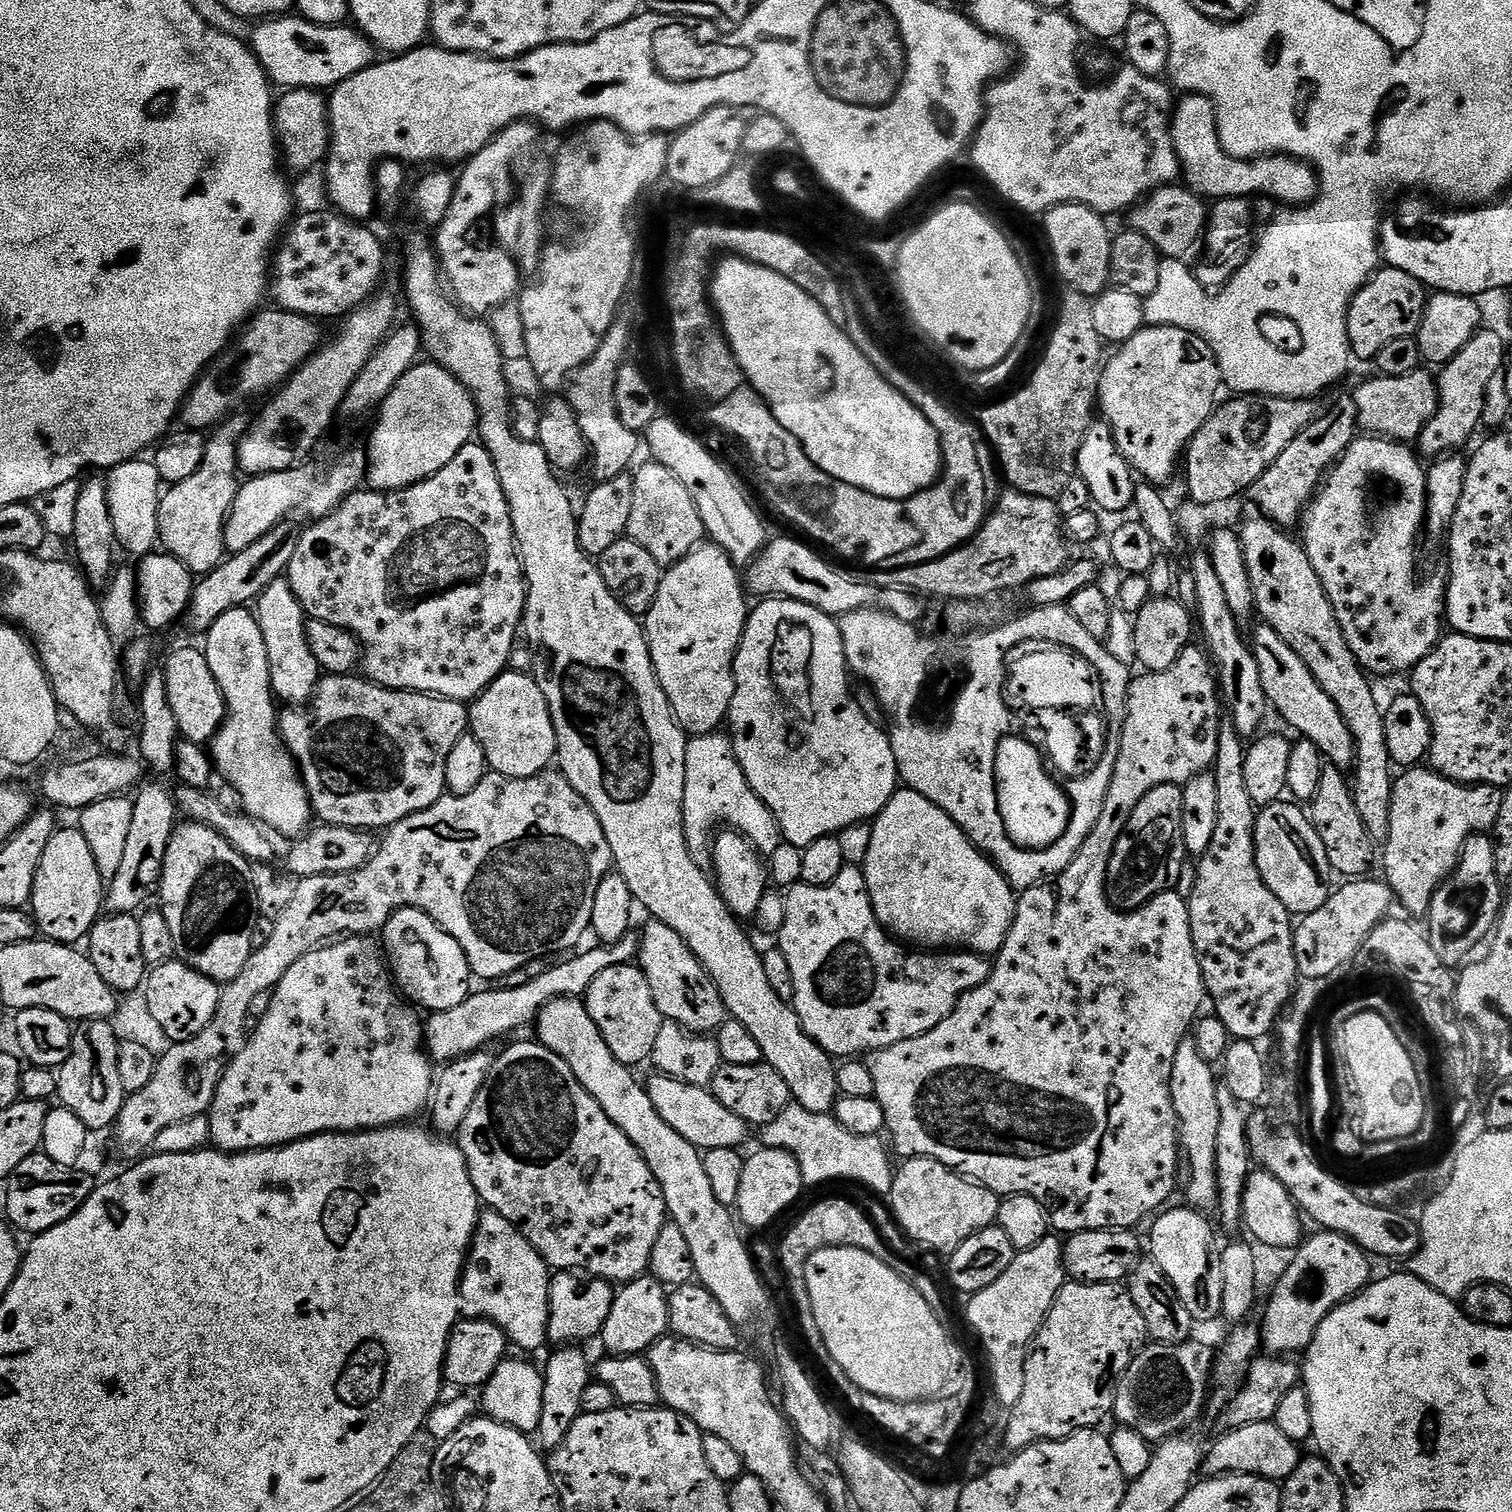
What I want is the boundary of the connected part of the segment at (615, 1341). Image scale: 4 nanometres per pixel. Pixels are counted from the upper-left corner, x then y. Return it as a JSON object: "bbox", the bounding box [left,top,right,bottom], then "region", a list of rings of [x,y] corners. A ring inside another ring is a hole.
{"bbox":[598,1274,669,1356],"region":[[[651,1274],[639,1276],[637,1280],[631,1280],[629,1284],[623,1285],[616,1292],[614,1302],[610,1306],[610,1314],[606,1318],[606,1326],[602,1326],[598,1337],[599,1343],[604,1343],[604,1352],[614,1356],[639,1356],[647,1353],[648,1349],[653,1348],[655,1344],[664,1336],[669,1335],[668,1326],[668,1297],[669,1289],[665,1288],[654,1279]]]}

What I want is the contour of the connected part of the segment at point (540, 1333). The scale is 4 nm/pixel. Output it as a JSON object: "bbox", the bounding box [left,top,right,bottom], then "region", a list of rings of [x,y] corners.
{"bbox":[460,1211,551,1350],"region":[[[481,1211],[460,1281],[461,1313],[467,1319],[494,1321],[515,1347],[538,1350],[549,1341],[551,1277],[546,1261],[513,1224],[502,1214]]]}

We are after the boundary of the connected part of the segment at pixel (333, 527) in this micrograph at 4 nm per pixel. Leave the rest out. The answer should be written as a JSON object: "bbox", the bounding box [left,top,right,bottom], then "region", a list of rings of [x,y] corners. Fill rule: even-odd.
{"bbox":[286,442,528,702],"region":[[[470,442],[466,446],[462,446],[462,450],[458,450],[458,454],[454,454],[454,458],[450,458],[450,462],[446,462],[446,466],[442,466],[442,470],[438,470],[438,474],[434,474],[430,478],[426,478],[422,482],[412,484],[408,488],[399,488],[393,492],[378,492],[375,490],[361,490],[347,496],[341,504],[336,505],[327,516],[321,520],[309,523],[309,528],[305,532],[299,533],[296,549],[294,550],[294,558],[290,558],[288,563],[288,571],[286,579],[288,585],[294,590],[294,594],[298,598],[298,602],[304,607],[305,613],[313,620],[321,620],[322,622],[330,622],[330,626],[338,626],[342,630],[349,632],[351,636],[356,637],[360,641],[362,649],[362,672],[371,683],[379,684],[381,688],[393,688],[395,692],[426,692],[437,696],[444,696],[447,700],[458,700],[461,702],[471,702],[476,697],[481,696],[499,676],[508,668],[508,659],[512,653],[512,649],[517,647],[516,632],[521,631],[522,621],[524,619],[524,607],[528,601],[528,584],[524,580],[524,561],[520,559],[516,535],[512,529],[512,519],[510,518],[510,506],[506,502],[506,494],[502,494],[502,482],[498,478],[498,474],[494,470],[494,462],[490,458],[488,451],[484,449],[483,444],[479,442]]]}

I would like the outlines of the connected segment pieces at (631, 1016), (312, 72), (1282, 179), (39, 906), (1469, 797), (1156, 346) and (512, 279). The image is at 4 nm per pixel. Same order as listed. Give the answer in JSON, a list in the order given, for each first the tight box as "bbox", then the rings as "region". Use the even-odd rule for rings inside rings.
[{"bbox":[582,963,665,1066],"region":[[[635,963],[619,964],[610,966],[610,970],[602,970],[602,974],[598,974],[594,982],[590,982],[582,999],[602,1038],[606,1038],[610,1054],[614,1054],[618,1062],[637,1066],[636,1064],[642,1063],[643,1060],[651,1061],[658,1032],[665,1024],[665,1019],[654,1002],[650,982],[646,982],[646,974],[639,966]]]},{"bbox":[250,14,378,90],"region":[[[285,14],[279,18],[269,18],[259,21],[255,25],[250,39],[252,53],[263,66],[264,73],[268,75],[273,85],[281,84],[281,89],[289,88],[319,88],[331,90],[336,85],[346,82],[346,78],[354,78],[362,70],[366,70],[371,64],[377,63],[378,49],[363,32],[352,26],[327,28],[318,26],[300,19],[296,14]]]},{"bbox":[1172,94,1320,206],"region":[[[1188,94],[1183,97],[1184,101],[1175,105],[1172,114],[1172,137],[1174,138],[1174,150],[1180,159],[1180,170],[1182,180],[1187,187],[1191,188],[1197,196],[1207,198],[1215,202],[1225,200],[1231,196],[1242,196],[1252,198],[1255,192],[1261,192],[1264,196],[1284,196],[1288,187],[1292,184],[1292,204],[1296,206],[1307,206],[1315,200],[1320,193],[1320,177],[1311,164],[1297,159],[1289,159],[1283,154],[1273,154],[1253,160],[1237,160],[1231,156],[1218,138],[1218,126],[1216,125],[1216,107],[1211,100],[1203,94]]]},{"bbox":[30,827,106,946],"region":[[[61,827],[46,842],[42,862],[34,874],[30,915],[41,937],[76,946],[87,937],[106,904],[106,881],[98,874],[94,854],[79,827]]]},{"bbox":[1382,766,1503,917],"region":[[[1428,766],[1410,768],[1395,777],[1390,834],[1382,844],[1382,876],[1391,886],[1399,907],[1401,904],[1409,917],[1427,917],[1434,894],[1460,861],[1464,843],[1471,836],[1488,834],[1495,829],[1498,814],[1502,814],[1503,797],[1503,788],[1489,784],[1459,784],[1439,776]]]},{"bbox":[1098,324,1222,486],"region":[[[1153,324],[1145,326],[1124,344],[1115,349],[1112,357],[1107,357],[1100,374],[1098,408],[1103,419],[1112,428],[1118,450],[1126,458],[1133,473],[1139,474],[1147,483],[1165,486],[1178,472],[1178,465],[1185,455],[1188,444],[1202,430],[1214,409],[1216,395],[1222,392],[1220,364],[1214,350],[1202,338],[1190,330],[1175,324]]]},{"bbox":[434,122,542,314],"region":[[[517,122],[502,129],[482,151],[474,154],[471,160],[463,165],[464,173],[459,173],[450,210],[444,221],[435,229],[434,247],[436,255],[440,258],[443,279],[456,303],[465,313],[491,314],[496,309],[515,301],[521,291],[521,269],[518,267],[516,255],[518,241],[522,236],[522,224],[518,219],[517,209],[514,207],[514,201],[518,196],[518,184],[512,181],[512,167],[523,156],[528,156],[535,150],[540,135],[542,135],[541,129],[535,123]]]}]

